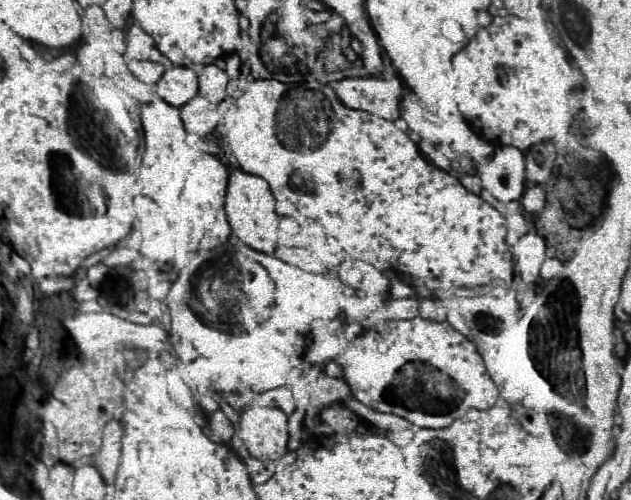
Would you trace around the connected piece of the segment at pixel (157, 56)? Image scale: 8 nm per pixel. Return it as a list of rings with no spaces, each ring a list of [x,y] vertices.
[[[132,25],[128,31],[126,31],[126,39],[128,39],[128,49],[126,49],[126,57],[130,59],[136,59],[136,61],[142,61],[142,59],[148,59],[148,61],[156,61],[156,63],[162,63],[166,69],[172,67],[172,63],[154,47],[154,41],[148,33],[142,31],[140,25]]]

